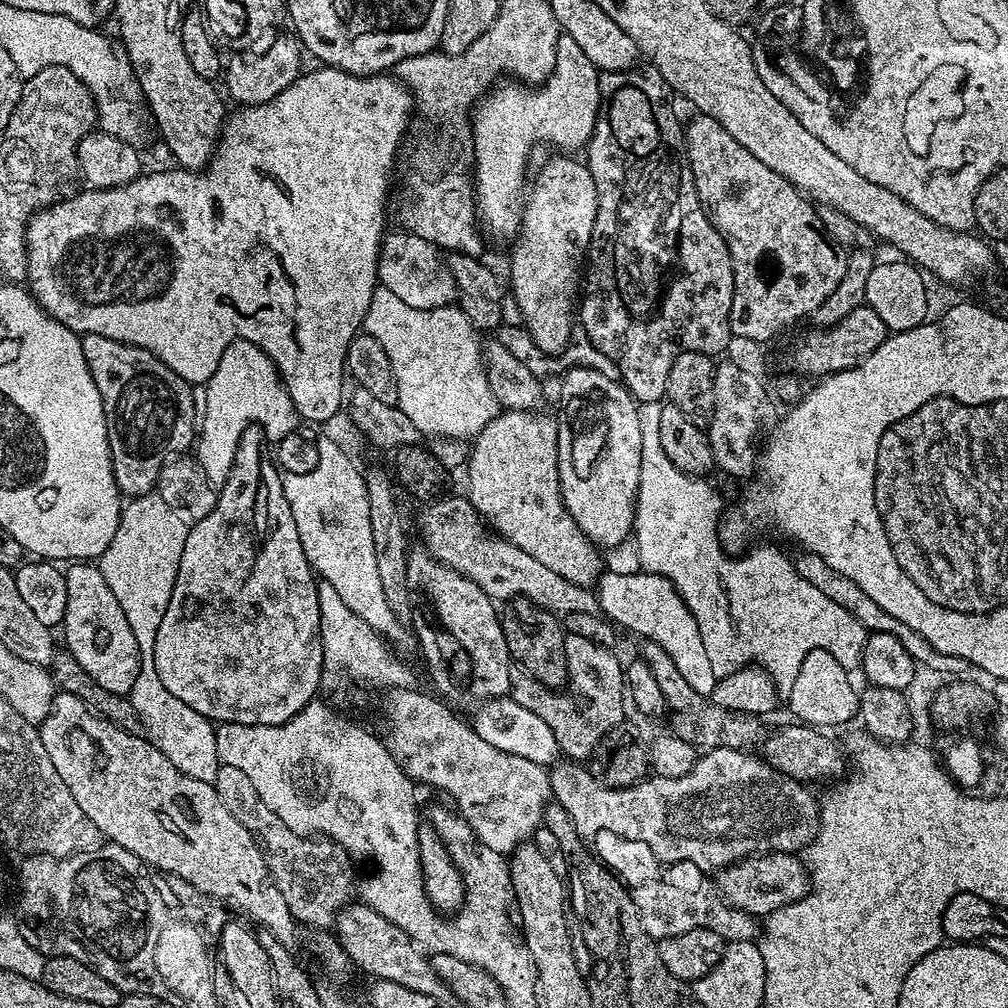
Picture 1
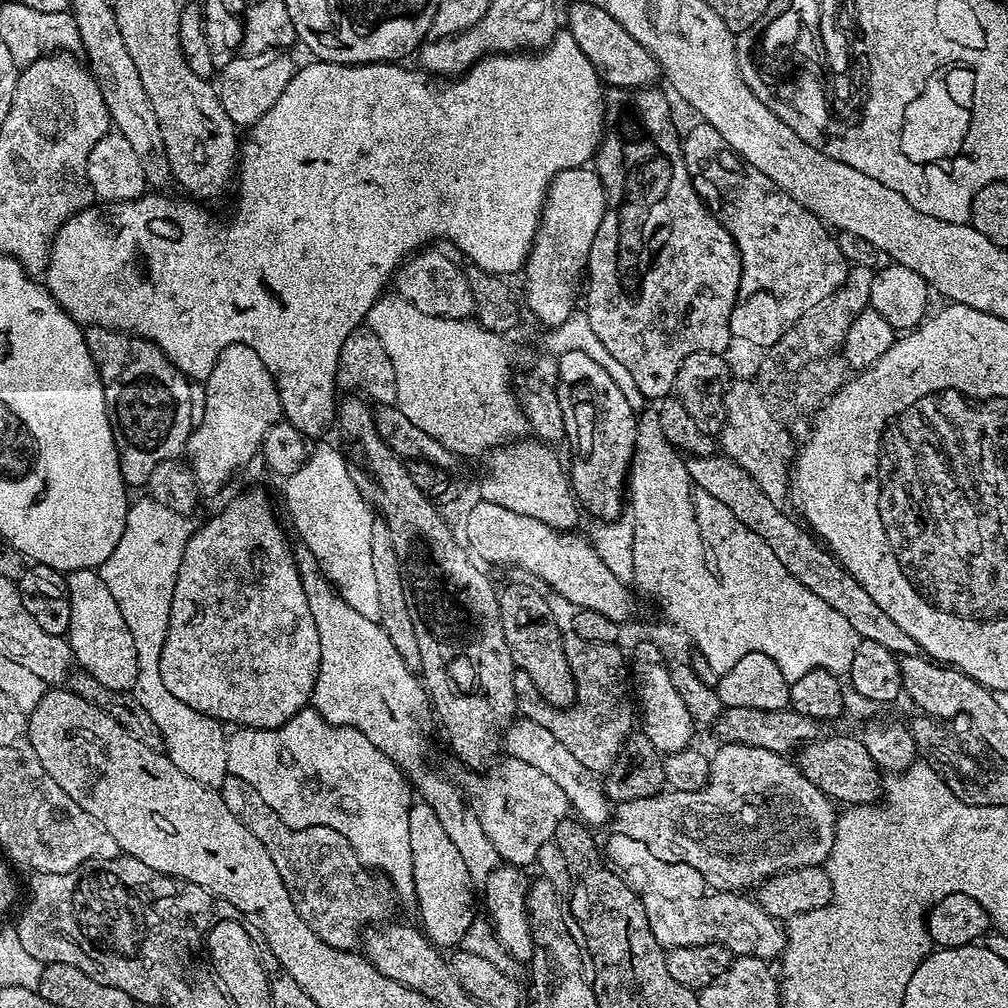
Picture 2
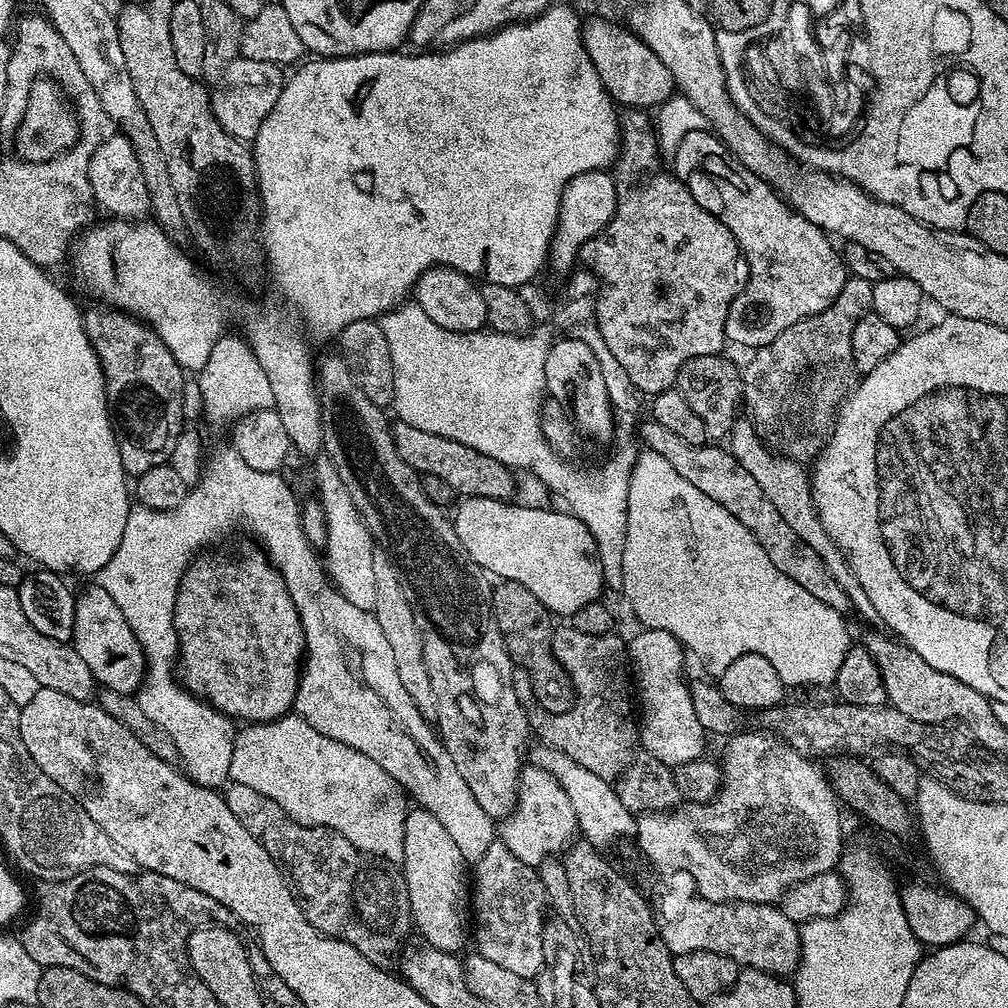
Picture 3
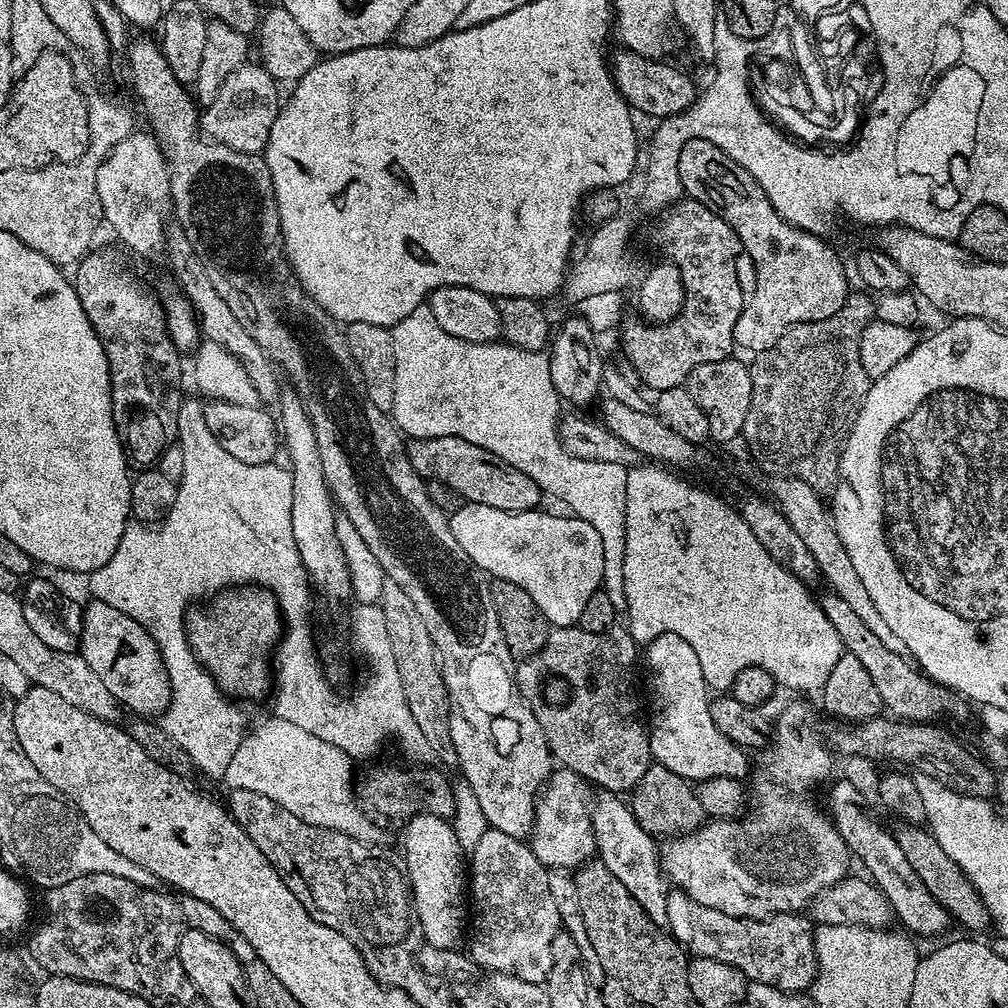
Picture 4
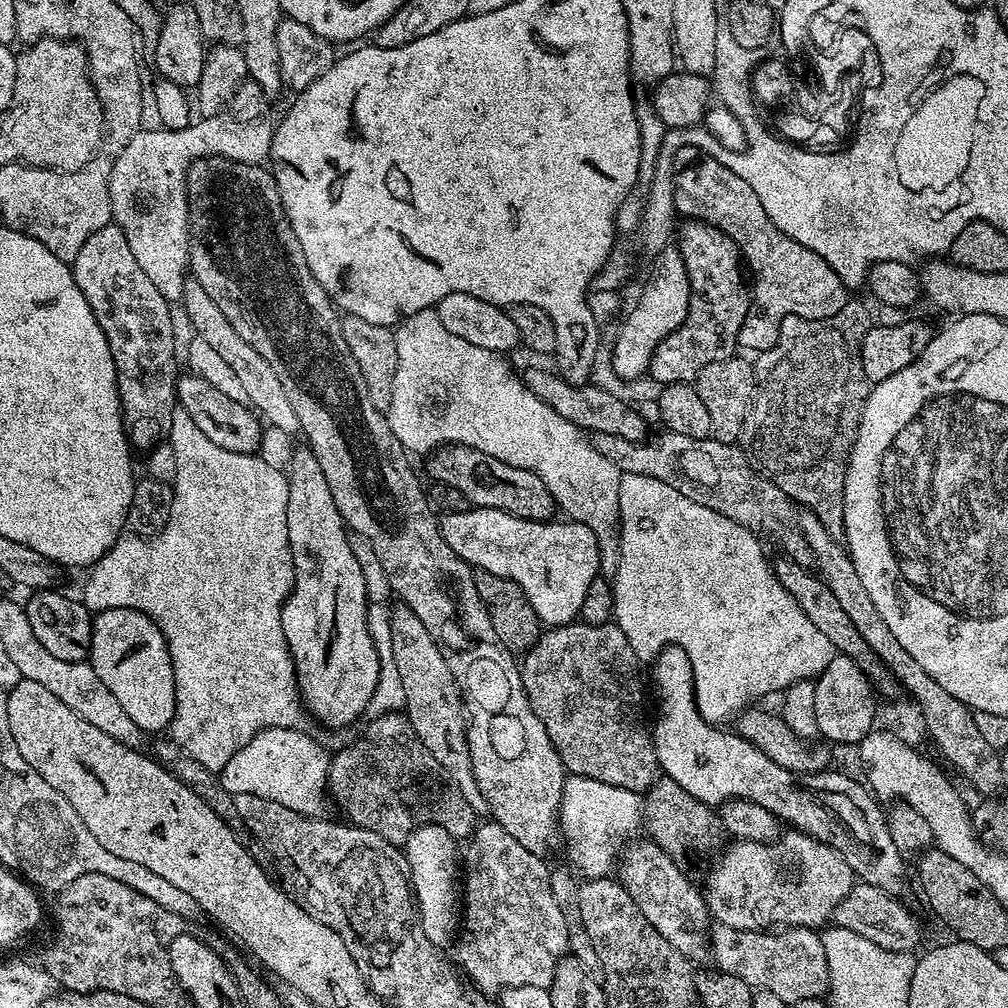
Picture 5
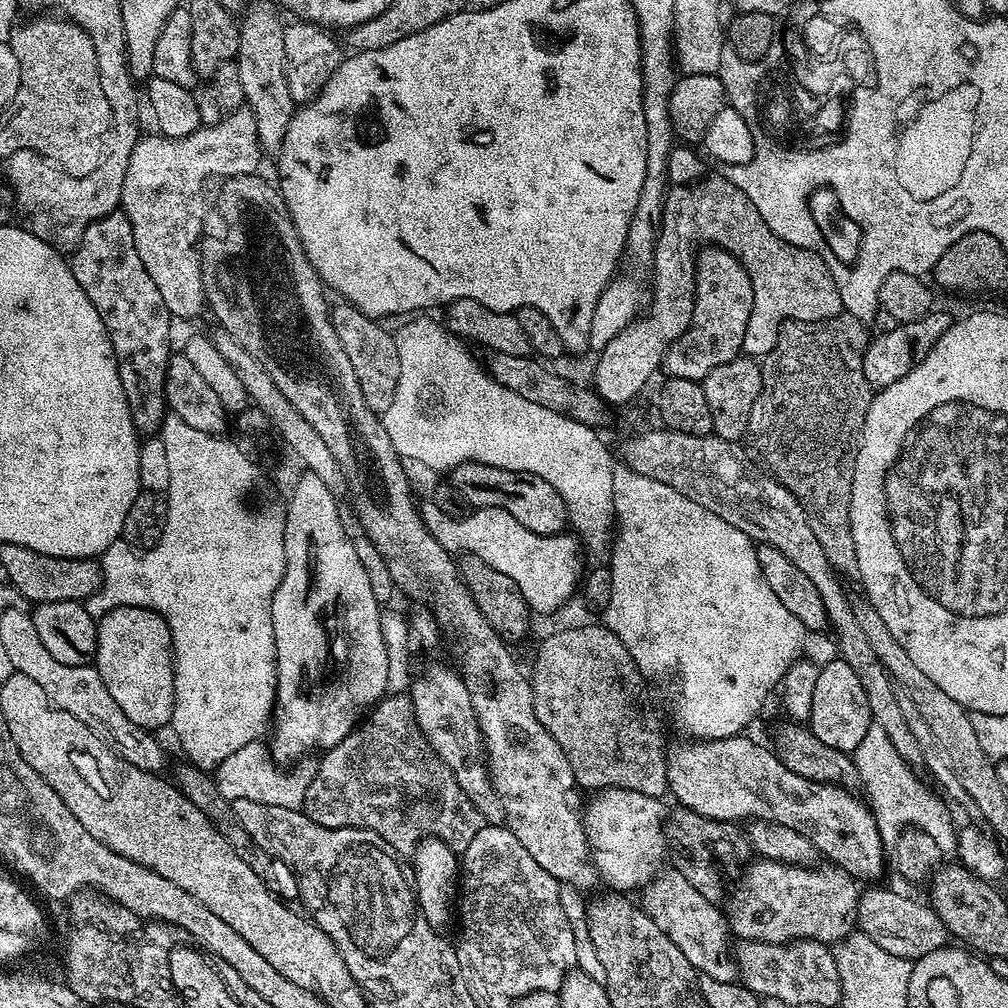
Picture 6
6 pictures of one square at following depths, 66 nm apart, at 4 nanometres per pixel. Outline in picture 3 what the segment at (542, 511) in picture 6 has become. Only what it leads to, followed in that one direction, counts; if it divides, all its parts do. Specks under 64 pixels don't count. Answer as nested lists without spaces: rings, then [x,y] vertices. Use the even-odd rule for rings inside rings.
[[[402,419],[392,424],[392,436],[396,440],[398,454],[402,454],[402,462],[420,473],[421,477],[433,475],[442,478],[446,486],[461,497],[477,496],[506,501],[513,499],[517,477],[513,469],[498,462],[498,458],[490,458],[490,454],[478,454],[478,450],[470,450],[462,446],[462,442],[454,442],[450,438],[426,434],[426,430],[418,430],[418,426],[410,426]]]

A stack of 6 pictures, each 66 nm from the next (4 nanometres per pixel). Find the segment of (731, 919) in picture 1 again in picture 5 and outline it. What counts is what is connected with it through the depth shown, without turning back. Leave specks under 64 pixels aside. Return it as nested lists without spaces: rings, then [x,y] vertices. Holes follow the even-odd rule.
[[[716,924],[710,932],[710,956],[716,959],[715,967],[729,972],[753,990],[778,994],[782,1002],[819,1000],[828,994],[828,967],[826,950],[822,950],[820,932],[811,928],[783,930],[734,930],[725,924]]]

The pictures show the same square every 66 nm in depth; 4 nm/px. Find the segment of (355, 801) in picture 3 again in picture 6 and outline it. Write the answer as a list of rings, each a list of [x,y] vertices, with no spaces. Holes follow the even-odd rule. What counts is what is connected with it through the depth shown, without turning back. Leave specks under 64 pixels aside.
[[[255,740],[235,754],[230,754],[221,762],[214,772],[214,779],[218,790],[222,790],[222,798],[227,800],[249,800],[250,802],[266,802],[266,806],[286,806],[287,808],[299,809],[304,803],[308,787],[312,785],[314,775],[313,765],[308,762],[300,762],[297,768],[289,772],[283,772],[276,768],[277,761],[274,759],[267,743]]]

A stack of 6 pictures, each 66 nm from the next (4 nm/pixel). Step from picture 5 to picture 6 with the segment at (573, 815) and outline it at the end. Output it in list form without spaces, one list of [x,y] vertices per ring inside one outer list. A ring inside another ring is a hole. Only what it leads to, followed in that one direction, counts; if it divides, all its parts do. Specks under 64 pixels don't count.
[[[602,788],[595,793],[596,796],[588,804],[588,809],[583,809],[584,832],[588,835],[588,847],[592,863],[601,881],[609,884],[609,889],[620,894],[631,893],[631,888],[639,889],[655,880],[661,871],[660,863],[664,860],[664,836],[666,840],[666,808],[664,800],[655,796],[638,794],[625,788]]]

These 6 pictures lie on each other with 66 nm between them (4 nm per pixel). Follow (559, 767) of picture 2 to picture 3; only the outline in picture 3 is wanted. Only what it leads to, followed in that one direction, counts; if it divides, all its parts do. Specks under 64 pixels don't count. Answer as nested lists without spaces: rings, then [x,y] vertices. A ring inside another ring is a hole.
[[[543,742],[537,745],[530,752],[531,767],[546,770],[566,790],[566,796],[574,806],[579,835],[583,839],[595,848],[608,850],[611,844],[618,843],[623,836],[631,837],[635,833],[637,817],[630,810],[626,810],[626,806],[622,806],[622,798],[618,798],[613,781],[598,778],[598,774],[586,770],[586,766],[578,766],[578,762],[562,754],[562,750]]]

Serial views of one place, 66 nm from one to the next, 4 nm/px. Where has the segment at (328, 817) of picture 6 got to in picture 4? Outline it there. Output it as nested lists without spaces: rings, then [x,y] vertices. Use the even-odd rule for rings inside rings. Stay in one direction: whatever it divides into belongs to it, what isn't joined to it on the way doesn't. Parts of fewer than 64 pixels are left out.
[[[380,764],[364,777],[359,777],[354,796],[373,821],[400,820],[407,822],[420,813],[451,817],[456,811],[453,785],[447,784],[432,768],[399,768],[396,764]]]

